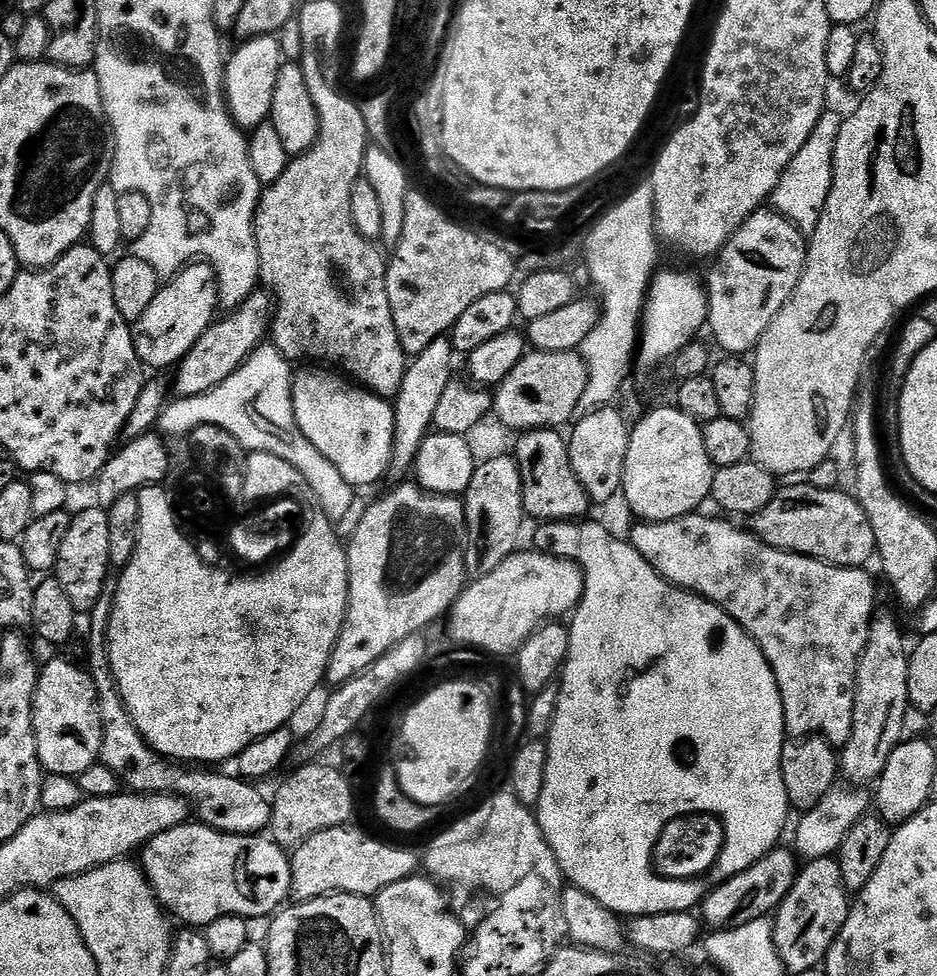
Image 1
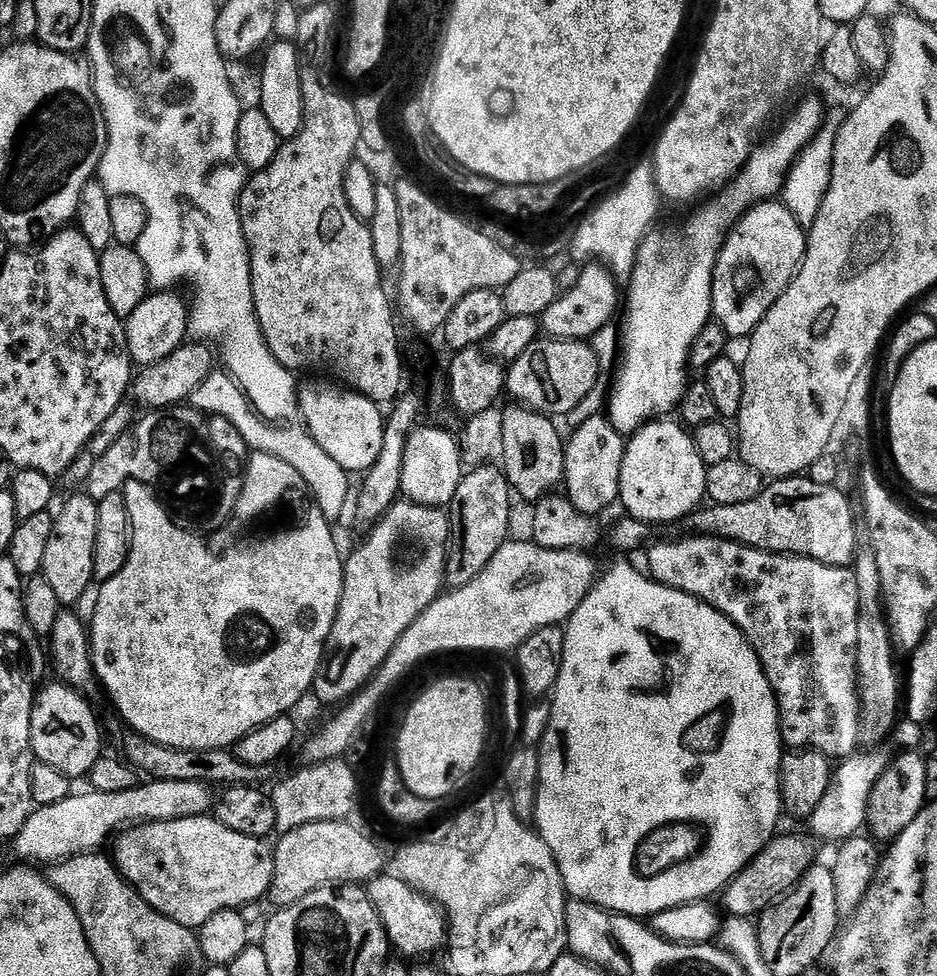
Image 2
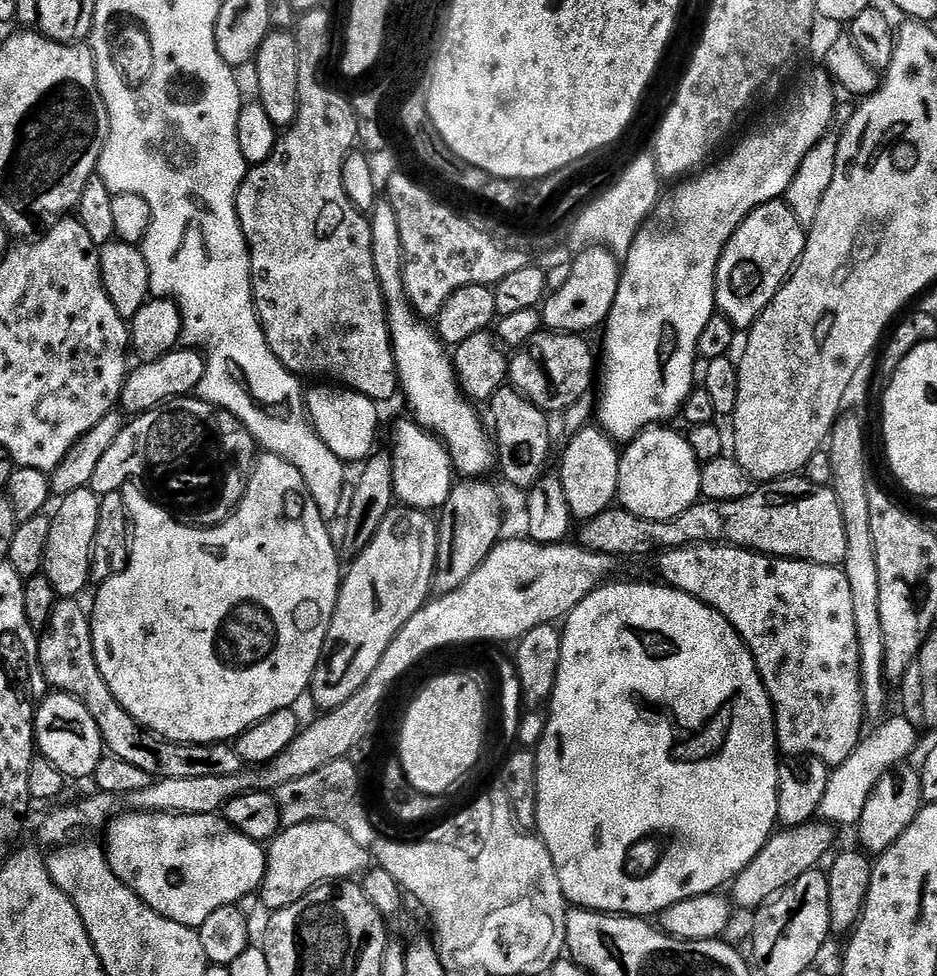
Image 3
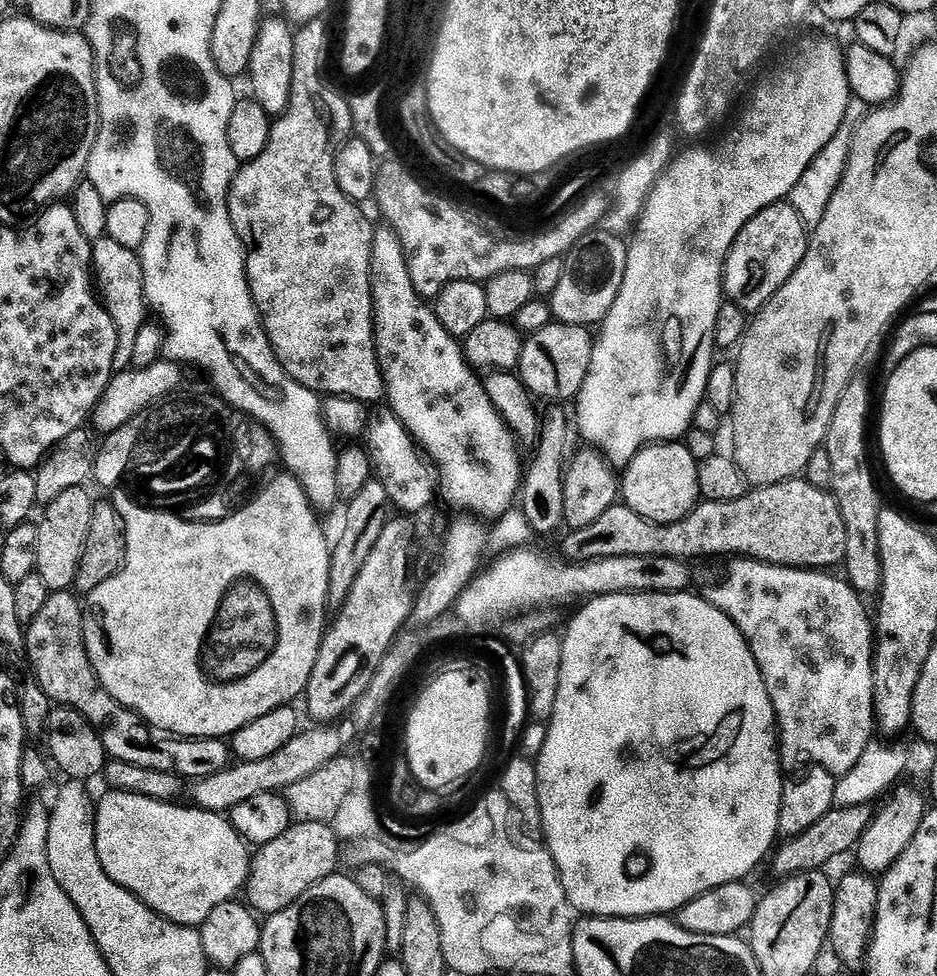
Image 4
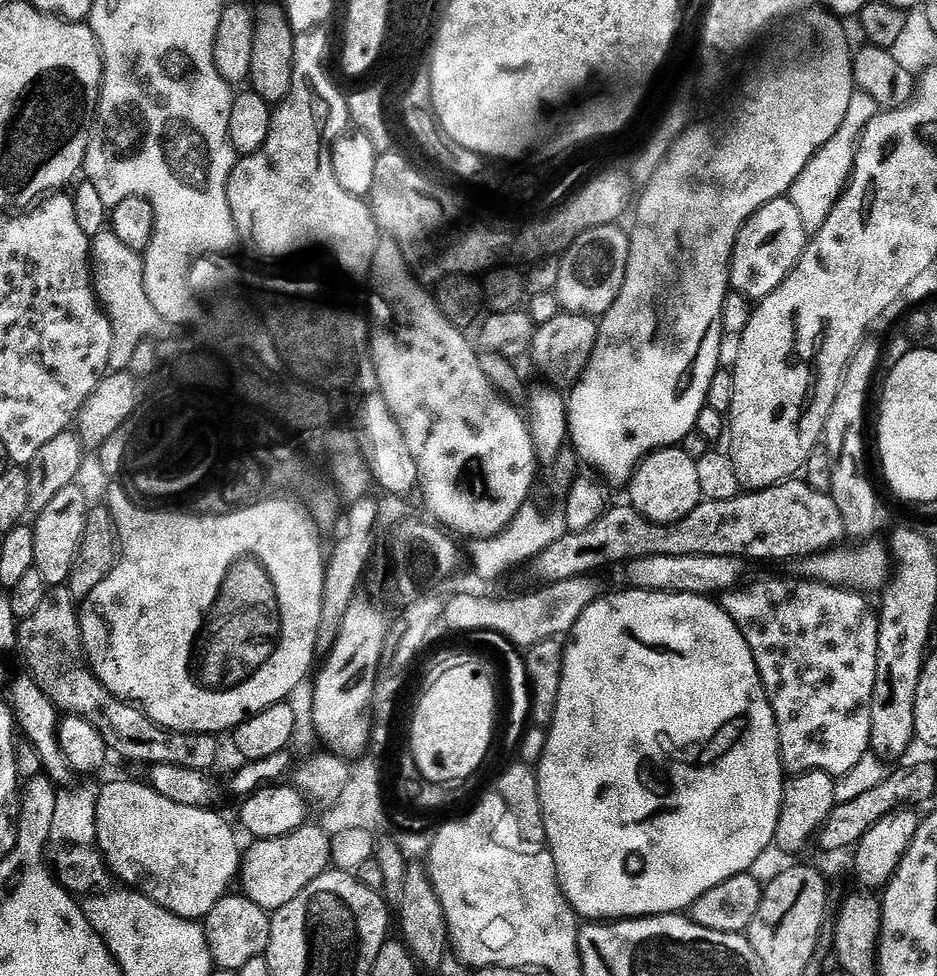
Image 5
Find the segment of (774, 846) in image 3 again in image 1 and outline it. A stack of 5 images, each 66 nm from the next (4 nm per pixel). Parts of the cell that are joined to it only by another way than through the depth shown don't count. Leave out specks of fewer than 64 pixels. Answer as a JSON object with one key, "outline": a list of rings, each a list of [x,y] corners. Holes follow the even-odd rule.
{"outline":[[[777,846],[754,866],[734,874],[725,884],[718,884],[702,901],[702,920],[712,930],[727,930],[771,917],[790,894],[798,875],[798,856],[791,847]]]}

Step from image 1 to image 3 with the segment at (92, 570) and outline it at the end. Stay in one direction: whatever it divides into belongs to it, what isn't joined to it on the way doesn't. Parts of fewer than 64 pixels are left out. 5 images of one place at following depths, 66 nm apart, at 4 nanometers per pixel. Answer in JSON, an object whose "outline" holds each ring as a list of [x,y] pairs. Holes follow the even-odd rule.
{"outline":[[[91,487],[74,490],[59,501],[56,513],[51,513],[50,538],[46,542],[42,574],[56,591],[57,597],[76,598],[92,580],[92,547],[94,534],[98,534],[100,496]]]}

